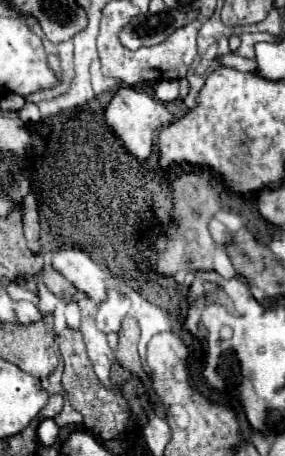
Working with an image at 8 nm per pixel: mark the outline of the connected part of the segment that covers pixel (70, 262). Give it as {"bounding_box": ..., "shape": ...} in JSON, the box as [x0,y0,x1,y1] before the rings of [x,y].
{"bounding_box":[50,249,106,303],"shape":[[[60,249],[52,255],[50,265],[62,273],[78,291],[86,293],[96,303],[106,299],[106,283],[102,269],[82,249]]]}

